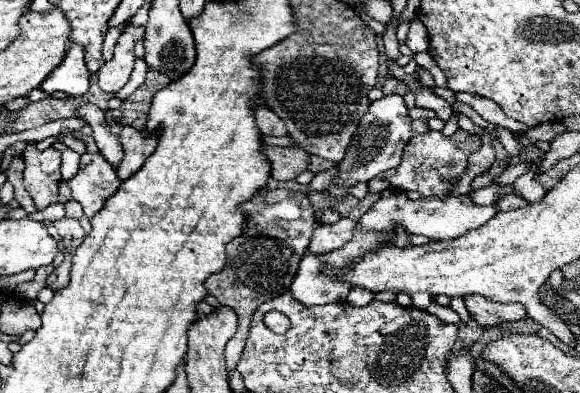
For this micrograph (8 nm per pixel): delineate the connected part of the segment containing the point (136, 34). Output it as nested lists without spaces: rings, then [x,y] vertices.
[[[128,23],[124,33],[118,37],[118,41],[114,45],[112,61],[106,61],[98,69],[98,85],[102,91],[118,93],[126,85],[126,81],[134,69],[134,59],[136,59],[134,45],[138,39],[144,39],[144,31],[146,31],[146,27],[136,27],[136,25]]]

